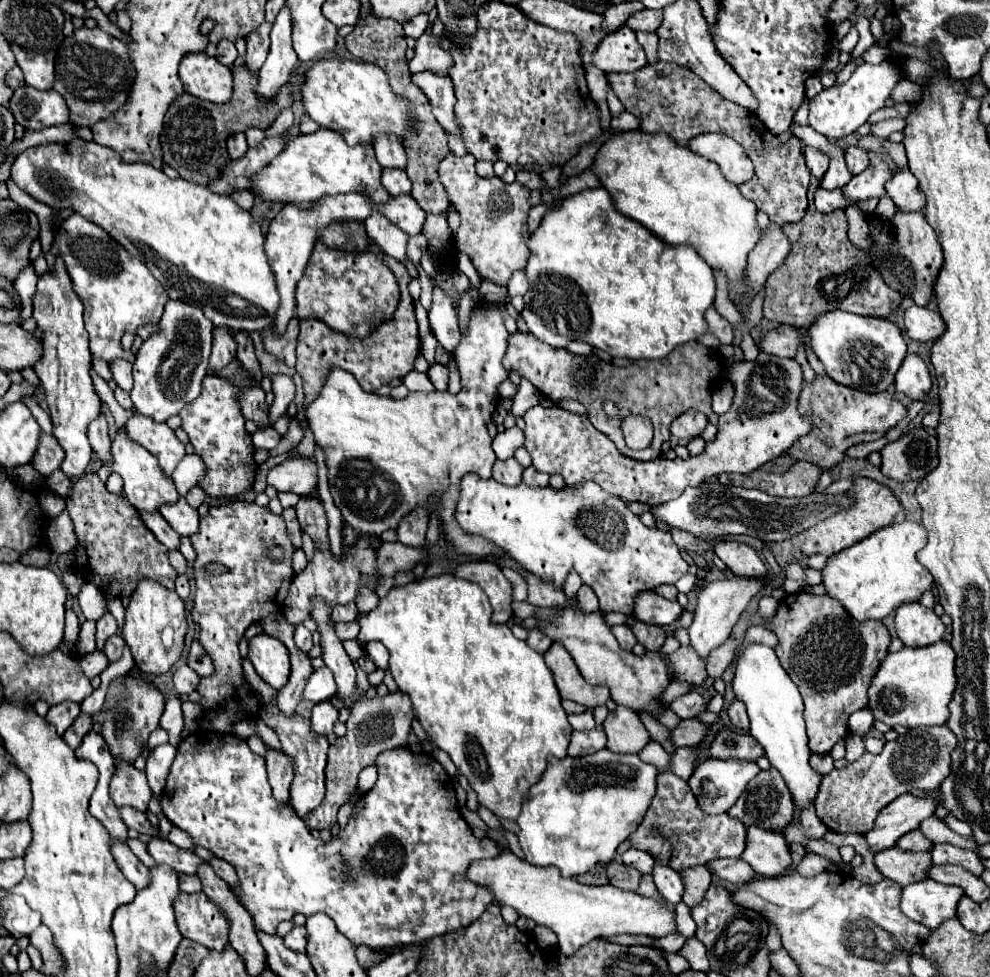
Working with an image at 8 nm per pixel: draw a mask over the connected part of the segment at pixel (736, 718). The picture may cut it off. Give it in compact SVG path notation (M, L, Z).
M733 700L733 704L729 706L729 718L731 718L731 724L735 728L749 732L749 718L747 718L747 712L743 708L743 702Z

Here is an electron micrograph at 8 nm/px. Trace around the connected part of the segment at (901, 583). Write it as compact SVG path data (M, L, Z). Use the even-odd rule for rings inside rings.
M905 520L881 528L865 540L833 554L827 560L825 570L821 570L825 594L835 598L859 622L883 620L899 604L919 600L919 596L933 586L933 576L927 574L927 568L915 558L921 540L925 540L921 524Z

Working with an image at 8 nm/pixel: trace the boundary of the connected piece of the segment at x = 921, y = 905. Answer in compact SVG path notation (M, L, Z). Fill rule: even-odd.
M927 878L903 888L901 912L929 930L937 930L945 920L957 916L961 896L963 890L959 886L947 886Z

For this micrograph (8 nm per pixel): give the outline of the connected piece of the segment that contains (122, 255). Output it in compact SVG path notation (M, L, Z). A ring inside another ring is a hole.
M71 214L61 222L51 248L45 252L45 260L49 268L55 266L55 256L59 256L67 268L67 274L73 282L75 294L85 306L85 328L89 332L89 348L91 354L99 360L111 364L117 358L133 362L135 356L123 350L121 336L125 332L135 332L139 324L149 324L149 328L139 328L137 336L147 340L151 334L159 332L157 324L161 320L163 308L167 304L165 288L153 278L147 266L135 260L121 244L115 244L111 236L103 232L103 228L83 220L79 214ZM87 324L93 324L91 328Z

